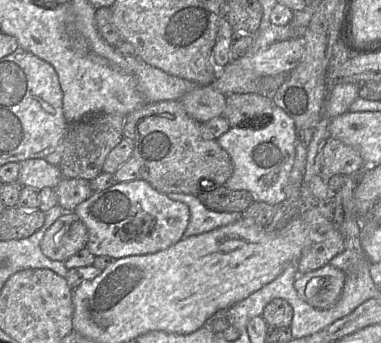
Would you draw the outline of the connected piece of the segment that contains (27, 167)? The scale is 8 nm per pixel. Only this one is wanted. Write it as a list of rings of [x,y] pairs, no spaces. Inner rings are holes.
[[[27,159],[19,164],[18,183],[22,187],[31,187],[38,191],[46,187],[55,189],[63,178],[60,168],[44,159]]]

